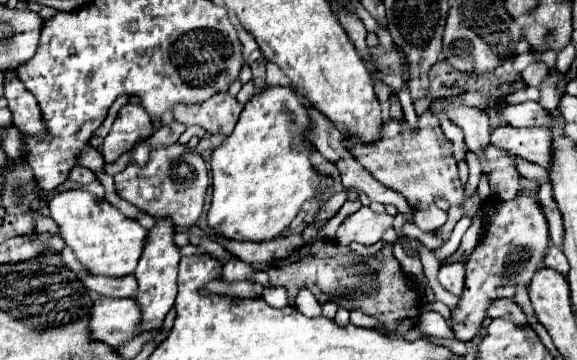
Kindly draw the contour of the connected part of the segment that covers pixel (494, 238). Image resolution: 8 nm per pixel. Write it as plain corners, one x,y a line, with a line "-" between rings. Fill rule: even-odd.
521,178
521,182
525,190
515,200
495,200
483,204
487,236
467,260
465,290
459,296
457,306
451,310
451,330
455,332
455,338
461,342
467,342
477,334
491,302
499,298
513,298
517,286
529,286
531,276
535,274
535,270
539,270
547,254
549,232
543,210
535,202
537,182
527,178

